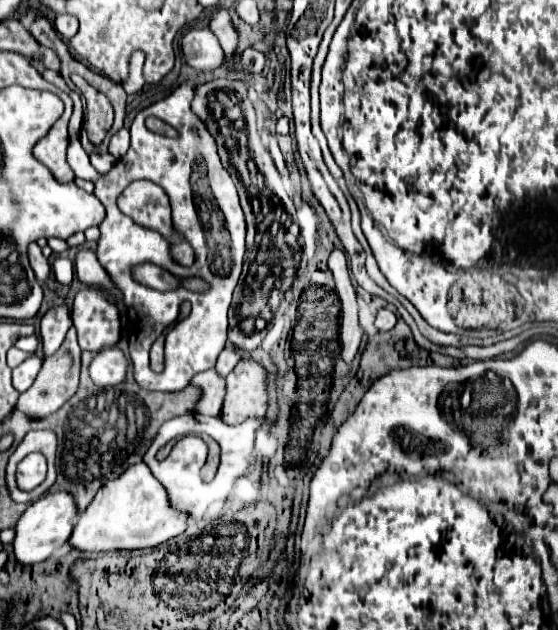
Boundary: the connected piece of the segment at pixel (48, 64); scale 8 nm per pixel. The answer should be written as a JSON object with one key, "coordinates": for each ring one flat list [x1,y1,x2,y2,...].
{"coordinates":[[45,48,43,50,43,66,45,68,51,68,55,72,61,70,61,60,59,60,59,56,57,56,55,50,51,50,51,48]]}

